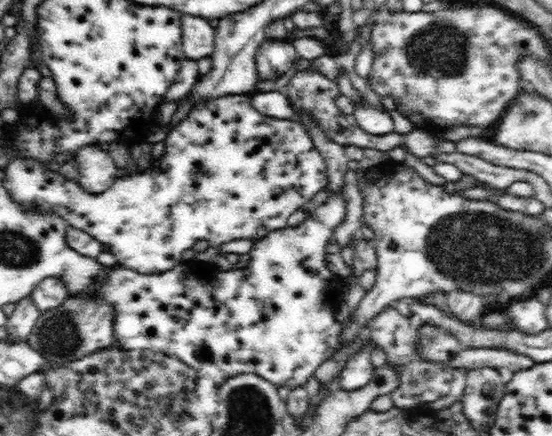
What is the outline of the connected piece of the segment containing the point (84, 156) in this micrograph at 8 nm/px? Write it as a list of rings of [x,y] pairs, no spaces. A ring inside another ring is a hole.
[[[87,145],[75,154],[78,163],[79,184],[89,193],[101,193],[110,188],[118,178],[119,168],[113,162],[108,151],[102,151],[97,145]]]

